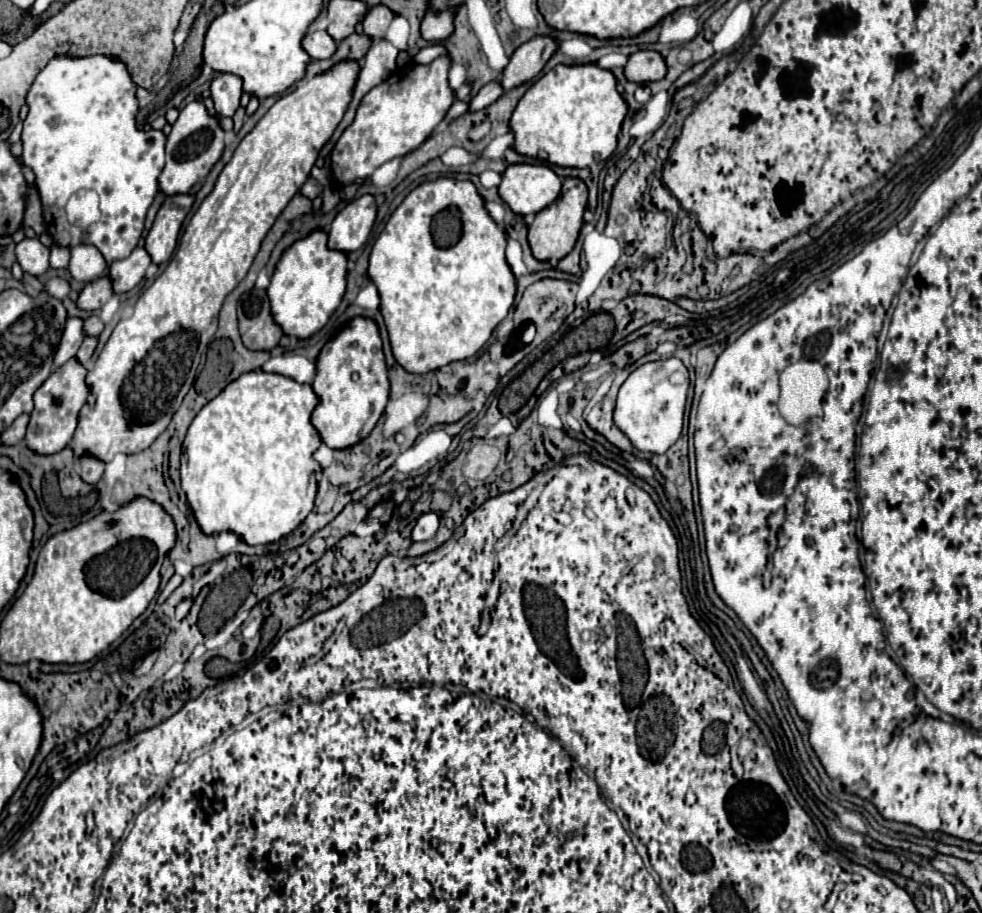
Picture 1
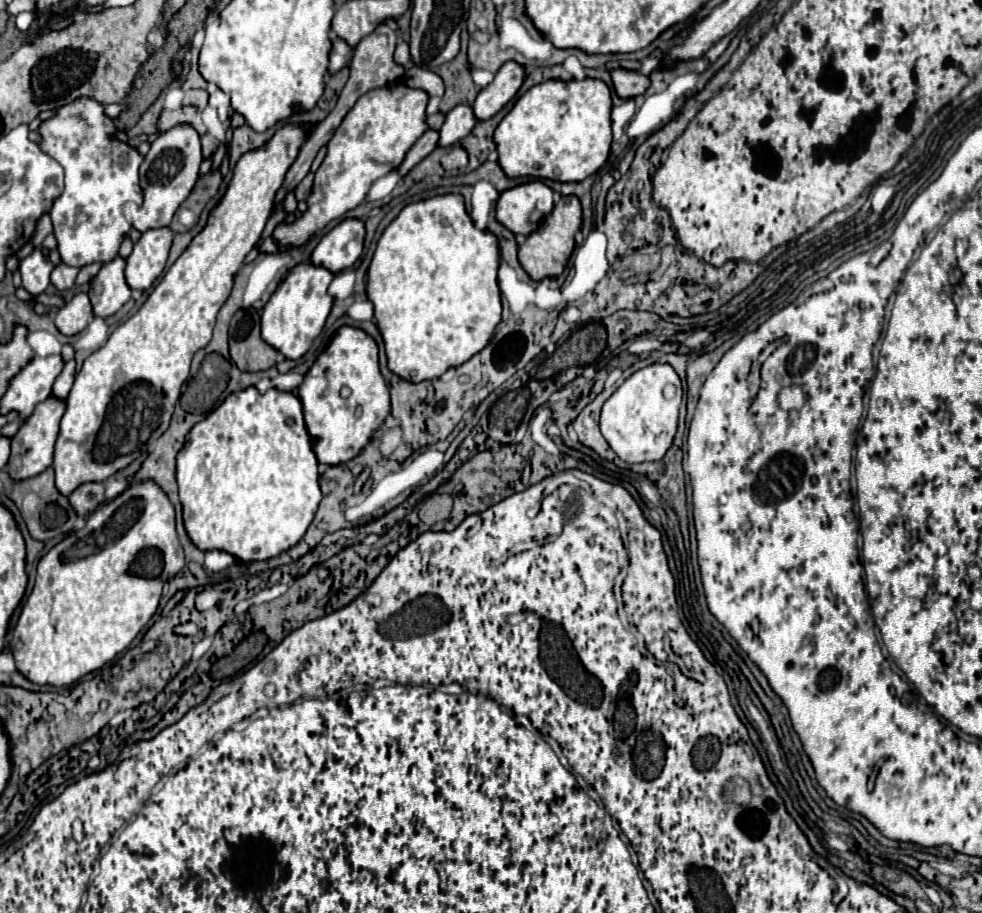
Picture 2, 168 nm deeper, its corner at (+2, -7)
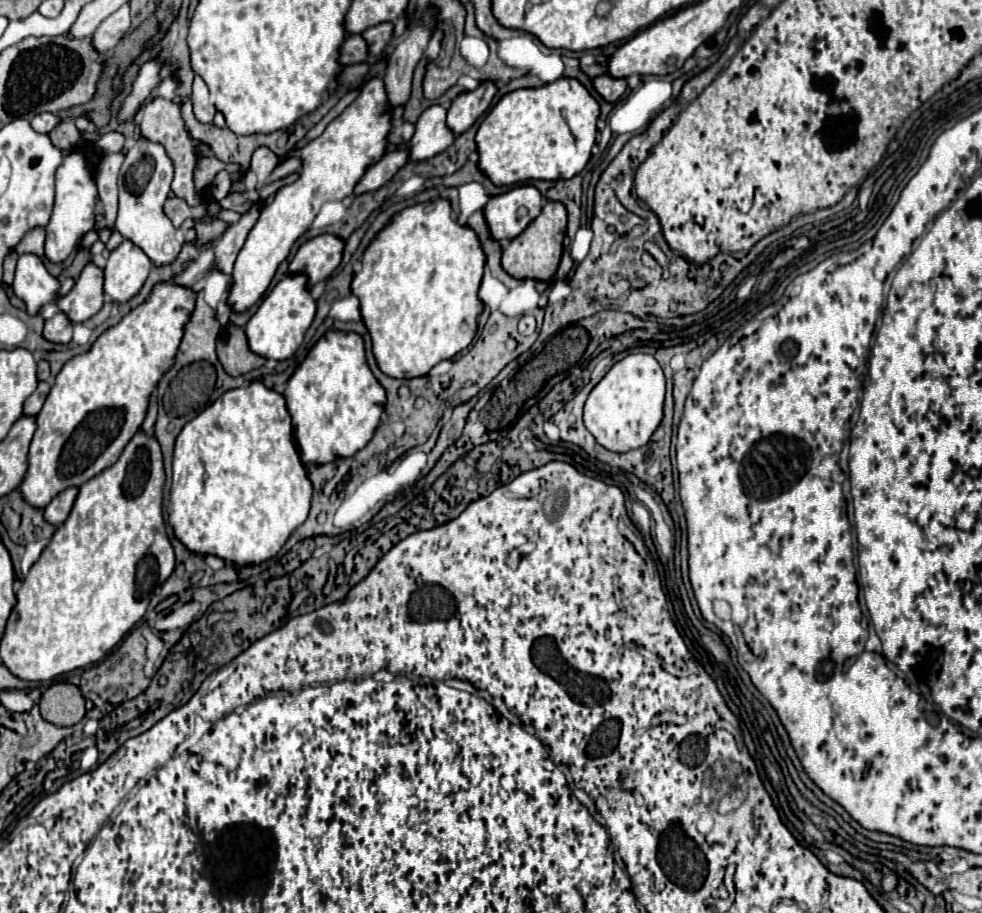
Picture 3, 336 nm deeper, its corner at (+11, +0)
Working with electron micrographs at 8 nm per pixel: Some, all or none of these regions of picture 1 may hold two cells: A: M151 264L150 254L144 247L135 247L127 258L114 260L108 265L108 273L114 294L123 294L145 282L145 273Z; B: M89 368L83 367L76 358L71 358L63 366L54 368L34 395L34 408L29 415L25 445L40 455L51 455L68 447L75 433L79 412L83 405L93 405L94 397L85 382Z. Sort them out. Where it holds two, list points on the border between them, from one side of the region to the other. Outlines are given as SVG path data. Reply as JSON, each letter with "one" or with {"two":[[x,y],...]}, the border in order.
{"A":"one","B":"one"}

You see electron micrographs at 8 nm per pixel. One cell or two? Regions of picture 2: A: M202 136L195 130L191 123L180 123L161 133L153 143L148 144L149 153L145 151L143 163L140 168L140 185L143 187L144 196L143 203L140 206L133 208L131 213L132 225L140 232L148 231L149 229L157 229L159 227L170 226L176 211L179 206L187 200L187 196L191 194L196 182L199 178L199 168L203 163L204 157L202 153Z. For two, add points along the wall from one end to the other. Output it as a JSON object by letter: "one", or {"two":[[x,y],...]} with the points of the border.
{"A":"one"}

